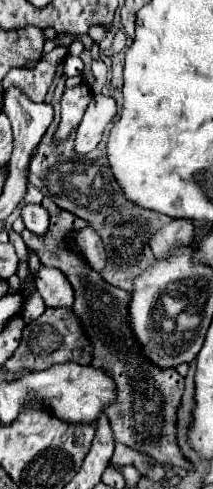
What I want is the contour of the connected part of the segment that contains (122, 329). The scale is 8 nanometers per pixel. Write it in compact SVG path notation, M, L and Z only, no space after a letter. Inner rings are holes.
M44 198L42 206L50 214L48 232L40 238L30 234L30 230L22 231L22 238L30 250L34 250L44 266L58 268L66 274L74 288L74 312L82 318L84 332L92 340L94 346L94 360L92 366L104 370L116 384L116 400L106 406L104 414L114 430L116 442L132 446L160 464L172 464L178 468L188 470L190 464L182 456L176 444L176 408L180 404L180 396L184 390L184 378L176 370L160 370L152 366L142 354L140 346L132 338L130 322L128 322L128 302L130 292L114 288L102 282L100 274L94 272L84 258L76 252L66 248L64 234L74 228L84 228L88 222L76 218L74 214L58 208L52 198Z

